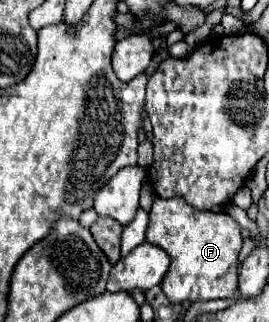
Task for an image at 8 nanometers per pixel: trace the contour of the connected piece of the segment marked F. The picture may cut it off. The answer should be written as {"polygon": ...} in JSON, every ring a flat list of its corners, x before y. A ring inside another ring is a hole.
{"polygon":[[157,197,149,211,147,237,171,257,169,271,161,281,161,289,171,303,211,301,233,297,239,287,239,251,243,245,239,225,227,213,199,211,183,199]]}

